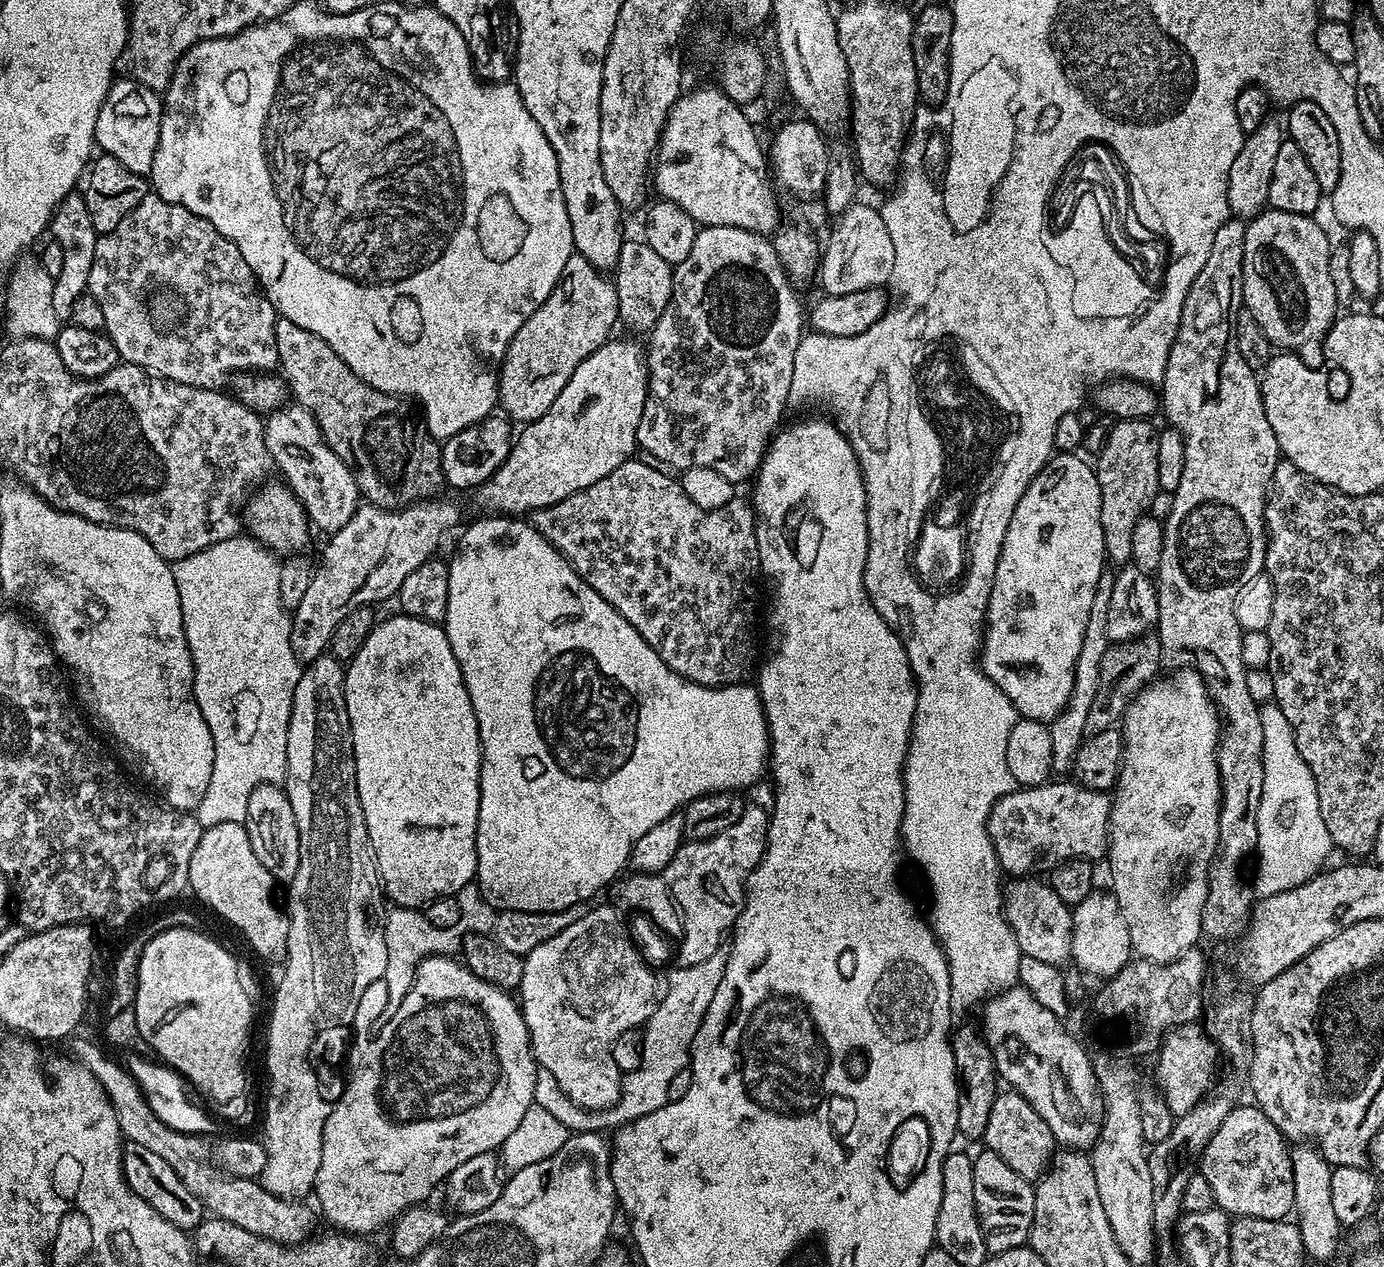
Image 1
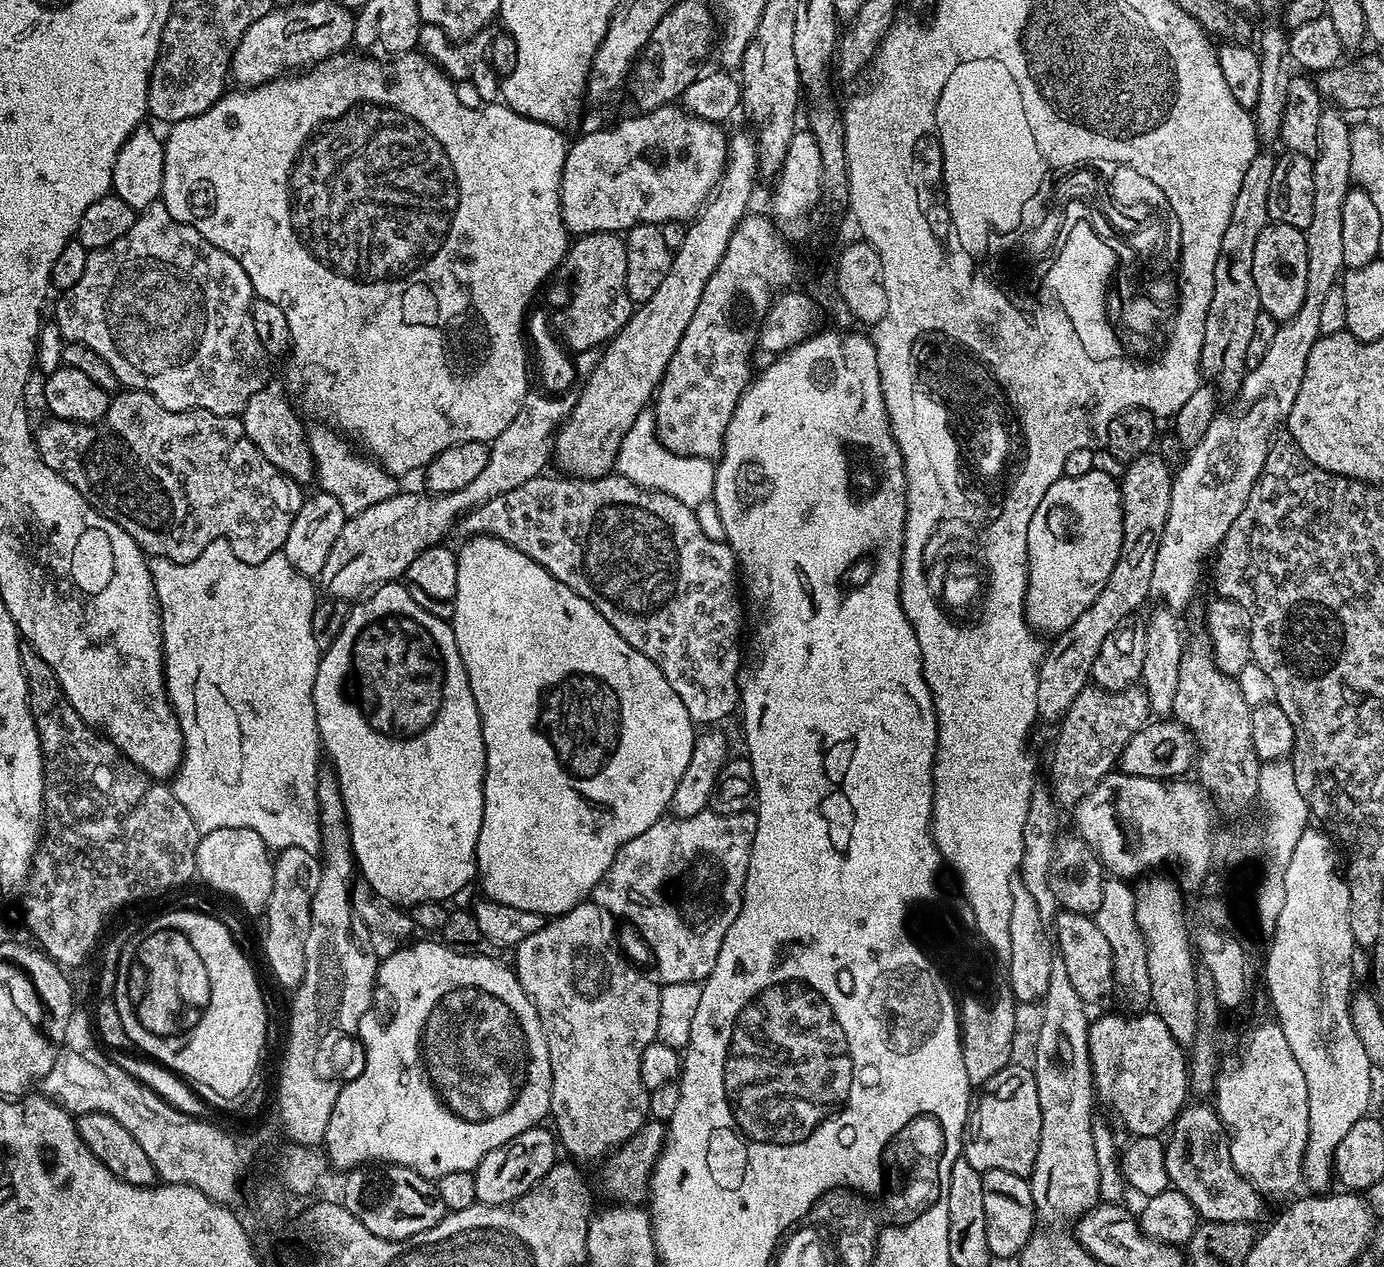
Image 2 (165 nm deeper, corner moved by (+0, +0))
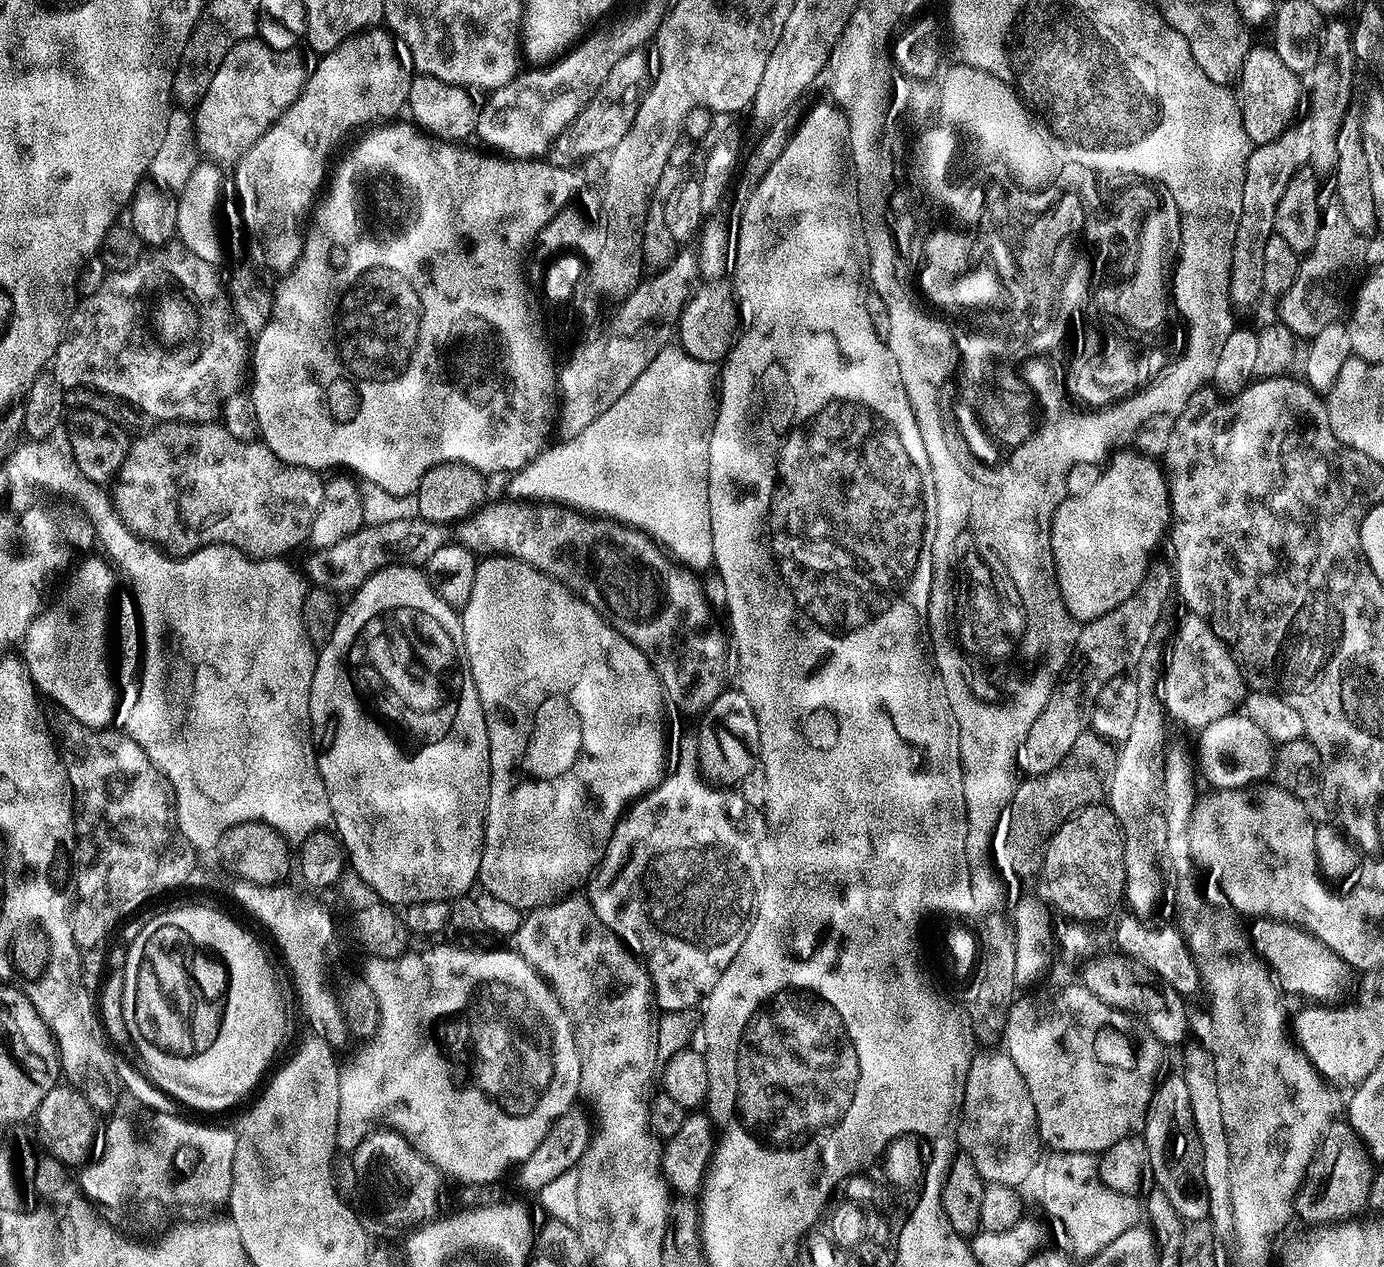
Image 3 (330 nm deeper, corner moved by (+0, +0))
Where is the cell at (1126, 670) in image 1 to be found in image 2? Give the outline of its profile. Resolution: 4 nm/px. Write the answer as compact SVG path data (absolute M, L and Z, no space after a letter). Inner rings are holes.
M1095 686L1083 688L1078 694L1078 698L1074 698L1074 702L1063 720L1059 721L1060 737L1057 738L1056 745L1052 748L1050 787L1052 795L1056 797L1057 805L1074 806L1082 798L1086 798L1086 794L1090 794L1090 790L1098 787L1102 778L1117 767L1126 742L1130 742L1130 738L1134 738L1134 734L1138 734L1138 730L1142 730L1149 720L1147 694L1143 687L1133 686L1121 692L1106 692Z

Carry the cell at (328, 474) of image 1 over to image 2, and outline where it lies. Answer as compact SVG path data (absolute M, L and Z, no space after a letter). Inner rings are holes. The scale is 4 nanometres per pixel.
M272 386L258 390L258 394L254 394L250 402L246 402L239 418L250 442L254 442L254 446L262 450L266 459L274 462L280 472L286 473L297 484L311 485L316 475L316 463L312 457L312 448L308 444L306 428L300 425L301 417L289 397L283 391L280 392L275 392Z

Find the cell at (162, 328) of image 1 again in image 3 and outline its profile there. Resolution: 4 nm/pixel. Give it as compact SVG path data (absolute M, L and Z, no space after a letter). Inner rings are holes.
M179 242L153 247L129 268L109 271L102 284L89 296L77 299L76 309L67 313L66 331L50 361L57 384L65 390L83 384L97 388L141 408L156 422L215 421L224 403L241 391L240 379L246 376L245 337L234 323L229 289L216 271L217 265L202 262L198 254Z

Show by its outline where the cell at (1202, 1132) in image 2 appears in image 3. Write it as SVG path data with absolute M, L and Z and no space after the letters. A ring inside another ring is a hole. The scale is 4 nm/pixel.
M1183 1075L1166 1076L1153 1091L1142 1125L1142 1137L1149 1151L1150 1176L1160 1187L1157 1188L1159 1195L1167 1198L1180 1217L1188 1222L1200 1222L1208 1216L1208 1194L1204 1186L1200 1139L1190 1110L1190 1094L1186 1094Z

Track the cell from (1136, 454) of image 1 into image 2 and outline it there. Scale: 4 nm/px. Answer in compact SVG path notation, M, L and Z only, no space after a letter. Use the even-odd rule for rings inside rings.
M1155 451L1131 460L1123 469L1124 477L1119 477L1122 494L1122 550L1102 594L1045 651L1040 661L1038 678L1037 717L1041 721L1059 722L1070 710L1074 698L1083 688L1089 687L1094 658L1102 650L1102 642L1125 623L1127 616L1132 616L1150 596L1150 578L1154 575L1154 558L1158 555L1158 544L1162 542L1162 530L1170 514L1170 490L1174 479L1173 469L1168 469L1163 458Z

